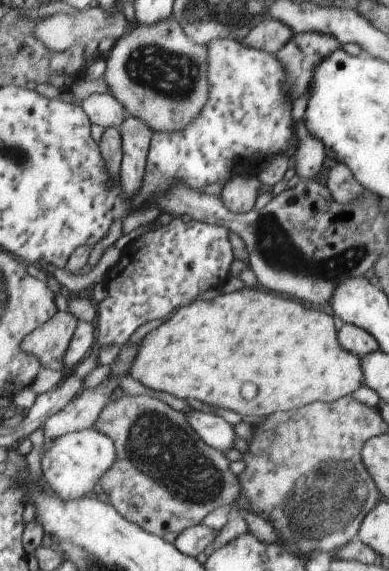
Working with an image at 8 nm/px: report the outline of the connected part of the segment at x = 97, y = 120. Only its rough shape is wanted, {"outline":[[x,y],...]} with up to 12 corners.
{"outline":[[108,92],[88,95],[80,106],[100,129],[118,127],[126,117]]}

